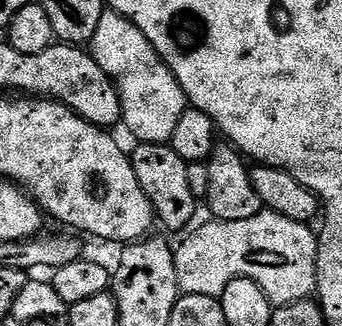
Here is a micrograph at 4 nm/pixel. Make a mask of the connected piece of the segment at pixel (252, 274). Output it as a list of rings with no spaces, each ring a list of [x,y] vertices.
[[[266,210],[253,214],[253,218],[241,218],[241,222],[225,222],[214,218],[208,221],[208,224],[200,223],[194,230],[188,231],[182,237],[184,240],[180,242],[179,248],[177,244],[174,249],[180,293],[189,296],[205,294],[218,298],[222,296],[225,286],[229,286],[229,282],[237,278],[249,278],[261,286],[267,301],[275,308],[284,308],[286,304],[296,304],[315,296],[319,238],[314,231],[310,232],[312,229],[308,225]]]

